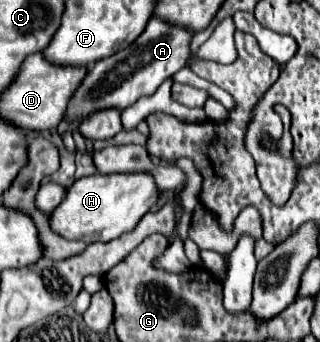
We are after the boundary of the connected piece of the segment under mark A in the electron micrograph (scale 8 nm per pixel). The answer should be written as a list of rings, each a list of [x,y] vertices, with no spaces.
[[[152,16],[146,30],[122,52],[116,52],[108,58],[98,60],[88,70],[82,86],[76,90],[76,94],[70,98],[66,116],[72,118],[84,118],[92,112],[104,110],[104,108],[118,108],[124,110],[132,106],[142,96],[152,96],[156,88],[176,74],[180,68],[186,66],[190,58],[190,42],[194,32],[190,32],[184,26],[162,22],[162,18]]]

